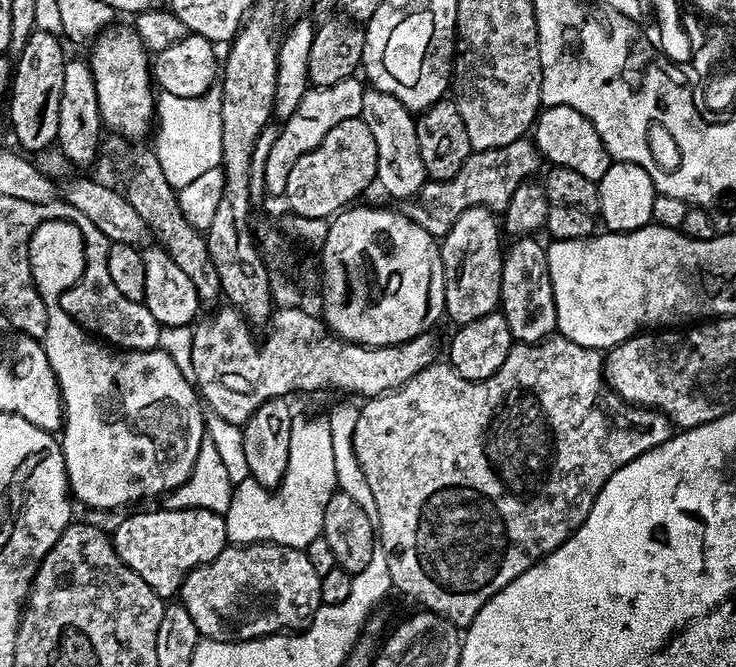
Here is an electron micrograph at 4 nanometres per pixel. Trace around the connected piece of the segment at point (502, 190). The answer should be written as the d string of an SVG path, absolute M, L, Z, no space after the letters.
M531 139L515 140L510 146L472 152L466 158L462 170L449 180L429 179L414 199L407 205L406 215L422 230L442 238L454 226L462 213L471 208L488 208L493 214L503 213L518 186L529 183L536 171L541 171L542 157Z

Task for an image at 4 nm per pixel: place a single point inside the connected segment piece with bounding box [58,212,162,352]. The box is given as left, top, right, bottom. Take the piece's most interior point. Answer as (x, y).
(93, 301)

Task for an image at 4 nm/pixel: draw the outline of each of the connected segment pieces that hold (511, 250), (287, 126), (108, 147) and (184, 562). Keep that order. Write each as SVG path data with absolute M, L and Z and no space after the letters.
M532 234L513 239L509 248L507 245L502 262L498 308L510 326L513 341L518 344L536 344L557 331L548 253L545 245L536 239Z
M356 76L334 82L334 86L309 87L302 103L298 105L298 110L294 110L294 114L290 114L290 118L283 121L281 134L271 147L270 156L266 158L265 186L273 197L283 197L286 178L290 178L290 170L294 167L294 162L302 158L302 154L314 150L314 146L318 146L318 142L322 142L322 138L326 138L326 134L330 134L330 130L338 126L338 122L346 122L346 118L360 115L365 91L365 81Z
M115 134L109 135L103 141L102 148L105 153L112 152L117 160L116 172L124 179L122 185L130 206L142 214L142 218L148 223L149 233L156 236L155 243L174 258L174 263L190 277L194 282L194 290L198 290L198 298L201 305L215 305L221 299L218 273L214 270L214 262L210 262L210 250L203 231L196 229L183 217L178 206L177 189L166 182L166 174L162 174L162 166L158 162L155 151L151 147L142 148L142 145L129 142Z
M161 506L153 512L128 514L110 535L118 558L122 558L122 562L126 562L126 566L130 566L130 570L162 598L175 597L184 579L194 569L214 562L214 558L230 544L223 515L201 508Z

